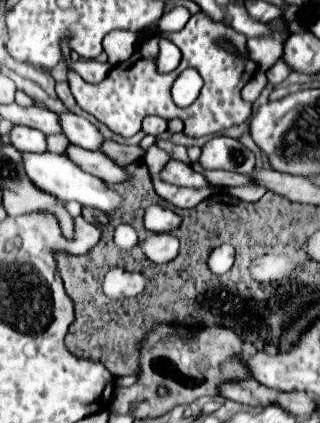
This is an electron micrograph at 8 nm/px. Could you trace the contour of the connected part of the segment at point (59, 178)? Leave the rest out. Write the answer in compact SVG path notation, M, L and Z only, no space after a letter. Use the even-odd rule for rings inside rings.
M43 152L43 154L23 154L25 156L25 170L29 172L33 184L41 186L41 190L61 198L61 200L75 200L83 206L91 206L97 208L105 214L111 214L113 210L117 210L123 204L123 196L109 188L101 178L83 172L77 164L73 164L67 156L59 156L53 152Z

